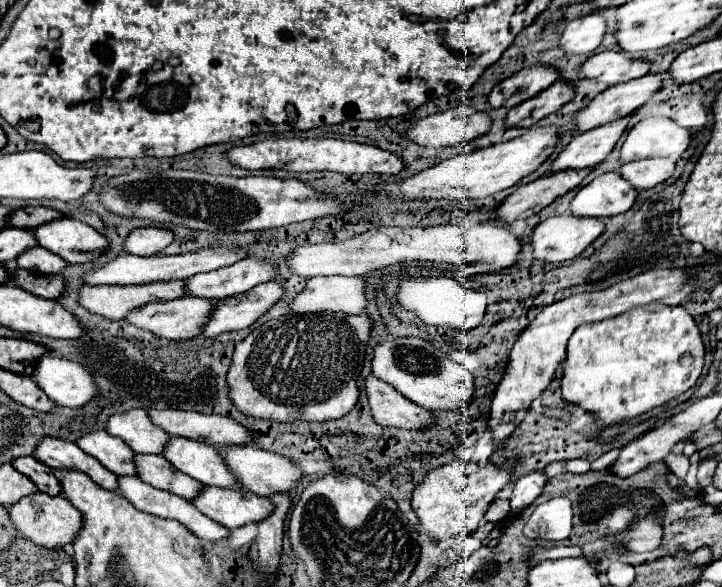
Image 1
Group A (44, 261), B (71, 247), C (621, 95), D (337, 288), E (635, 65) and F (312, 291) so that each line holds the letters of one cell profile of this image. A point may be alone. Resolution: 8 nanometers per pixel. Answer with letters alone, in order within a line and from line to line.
A
B
C
D F
E

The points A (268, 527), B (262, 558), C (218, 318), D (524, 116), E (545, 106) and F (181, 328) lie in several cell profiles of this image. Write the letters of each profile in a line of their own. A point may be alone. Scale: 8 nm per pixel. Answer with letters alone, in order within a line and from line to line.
A B
C
D E
F

